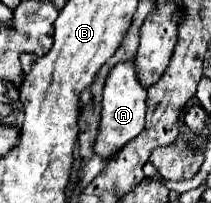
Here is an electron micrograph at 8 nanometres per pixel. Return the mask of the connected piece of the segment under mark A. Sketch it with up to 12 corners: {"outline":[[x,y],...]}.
{"outline":[[135,60],[103,88],[95,152],[109,158],[145,128]]}

